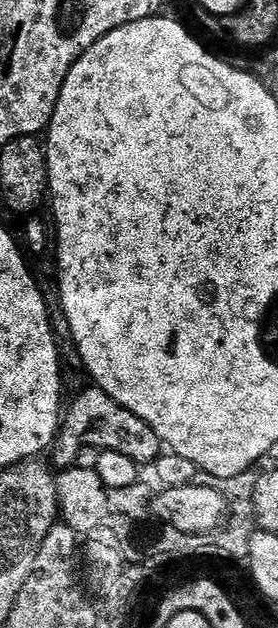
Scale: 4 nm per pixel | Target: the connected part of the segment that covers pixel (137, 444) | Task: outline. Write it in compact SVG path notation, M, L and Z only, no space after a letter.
M88 387L78 394L65 408L56 436L57 446L66 455L72 455L76 447L94 447L93 450L122 451L131 459L144 463L153 462L162 453L162 442L154 429L130 410L124 409L110 395L95 387Z

